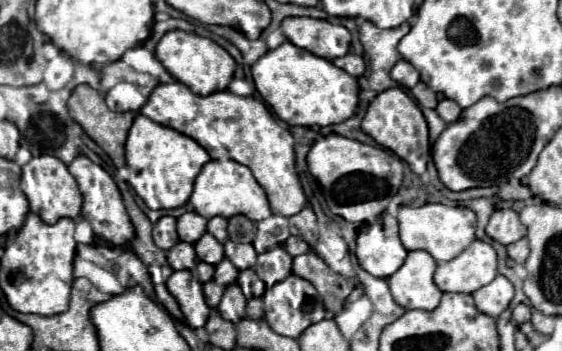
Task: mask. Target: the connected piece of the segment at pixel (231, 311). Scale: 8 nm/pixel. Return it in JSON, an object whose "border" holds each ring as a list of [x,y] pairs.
{"border":[[[237,284],[225,288],[225,294],[217,306],[217,312],[233,324],[245,318],[245,296],[241,294],[241,288]]]}

